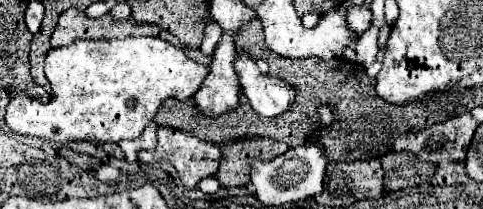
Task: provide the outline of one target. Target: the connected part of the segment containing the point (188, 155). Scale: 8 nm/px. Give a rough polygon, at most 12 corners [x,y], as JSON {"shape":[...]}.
{"shape":[[159,127],[141,163],[169,161],[187,189],[219,169],[219,145]]}

